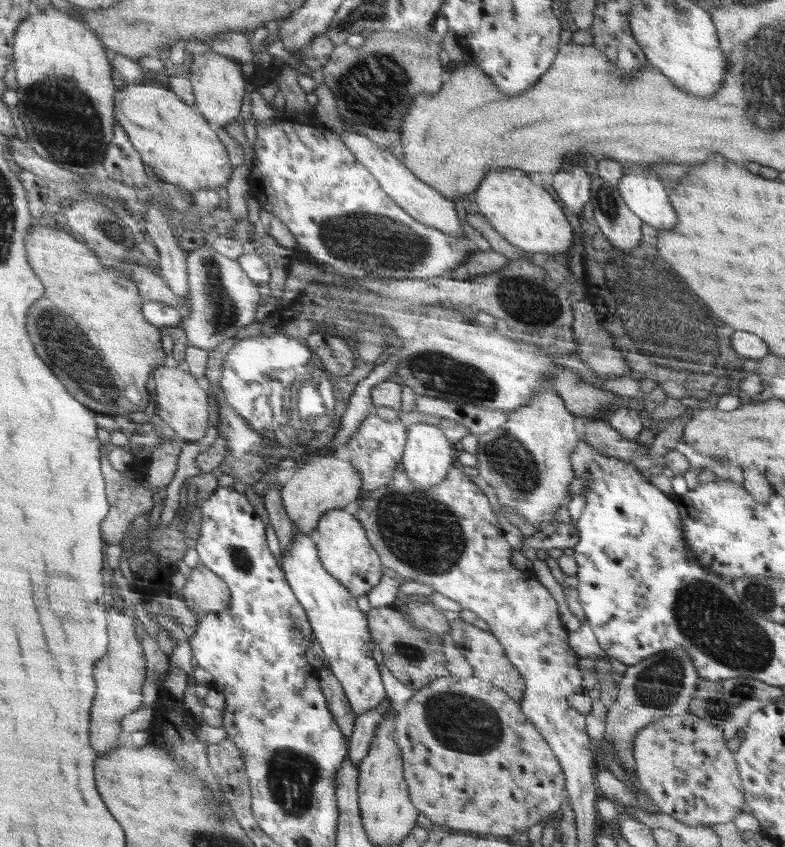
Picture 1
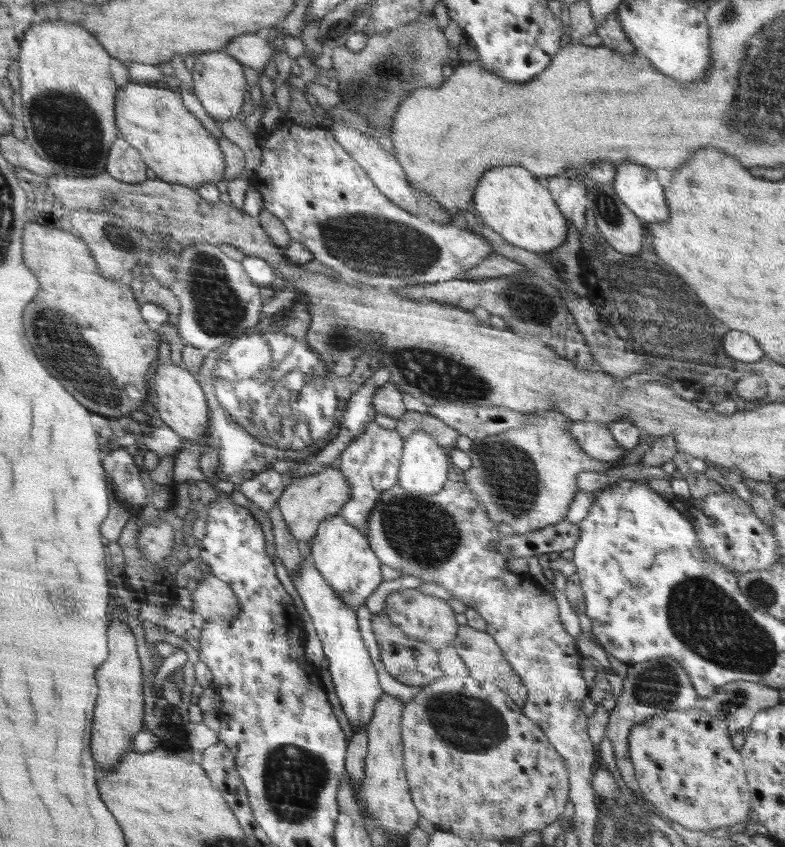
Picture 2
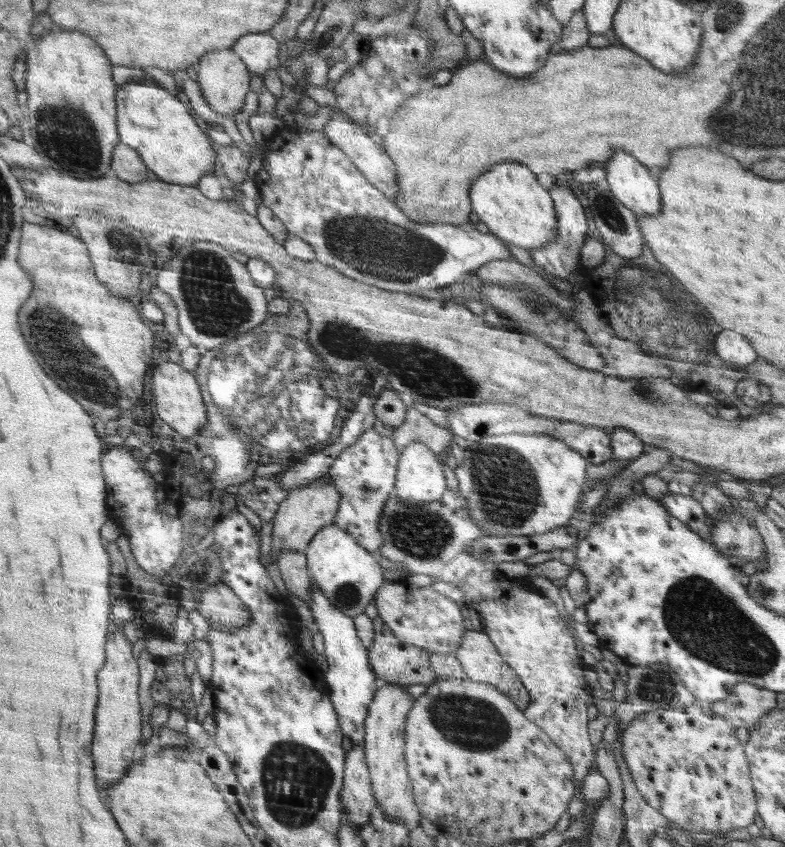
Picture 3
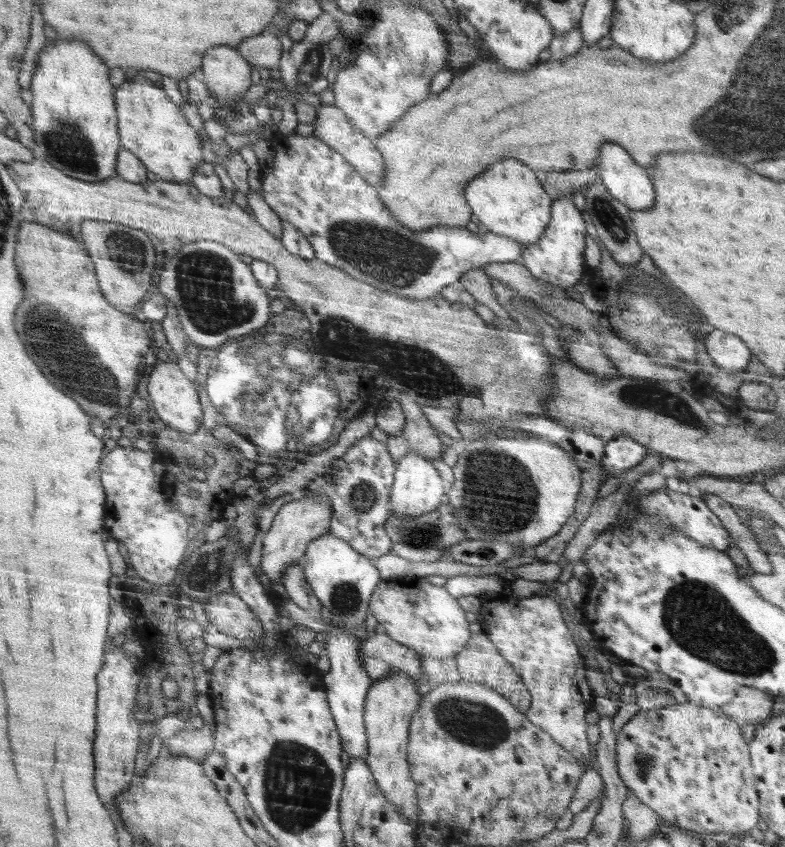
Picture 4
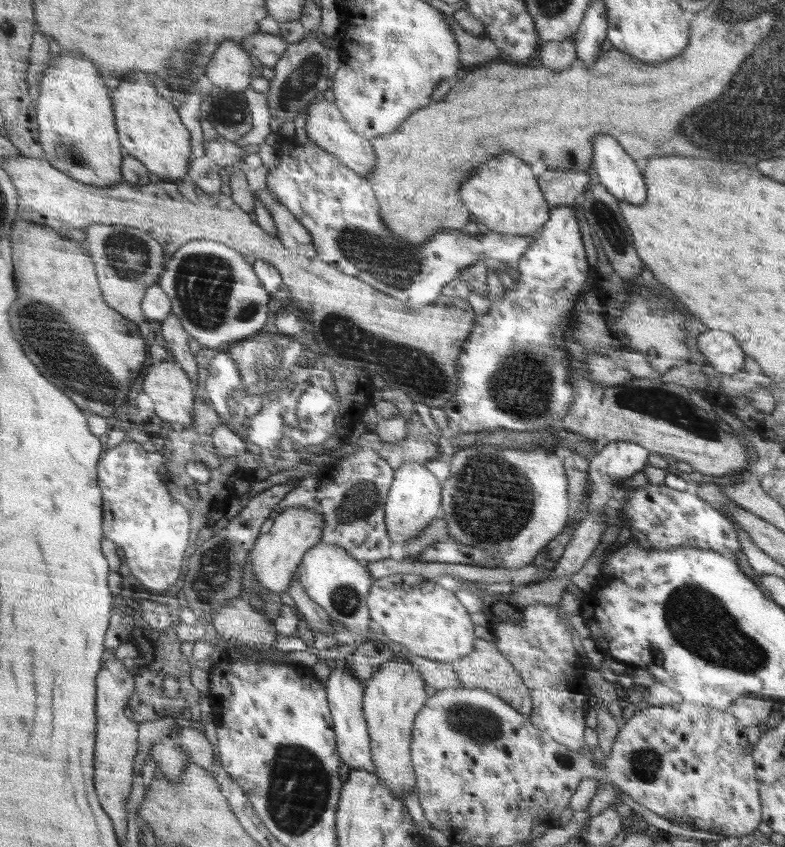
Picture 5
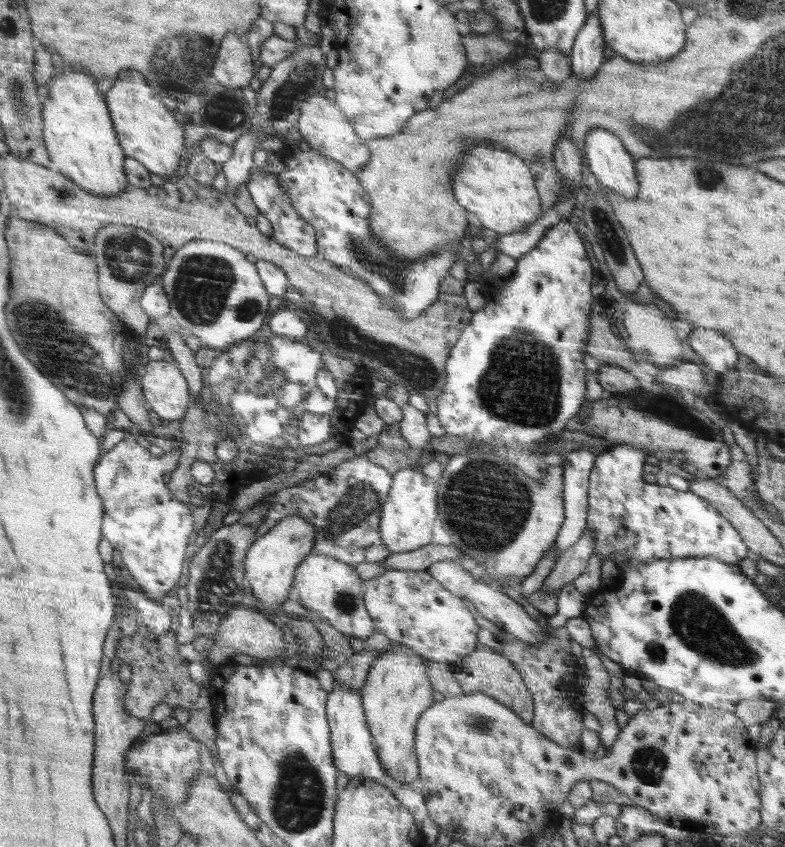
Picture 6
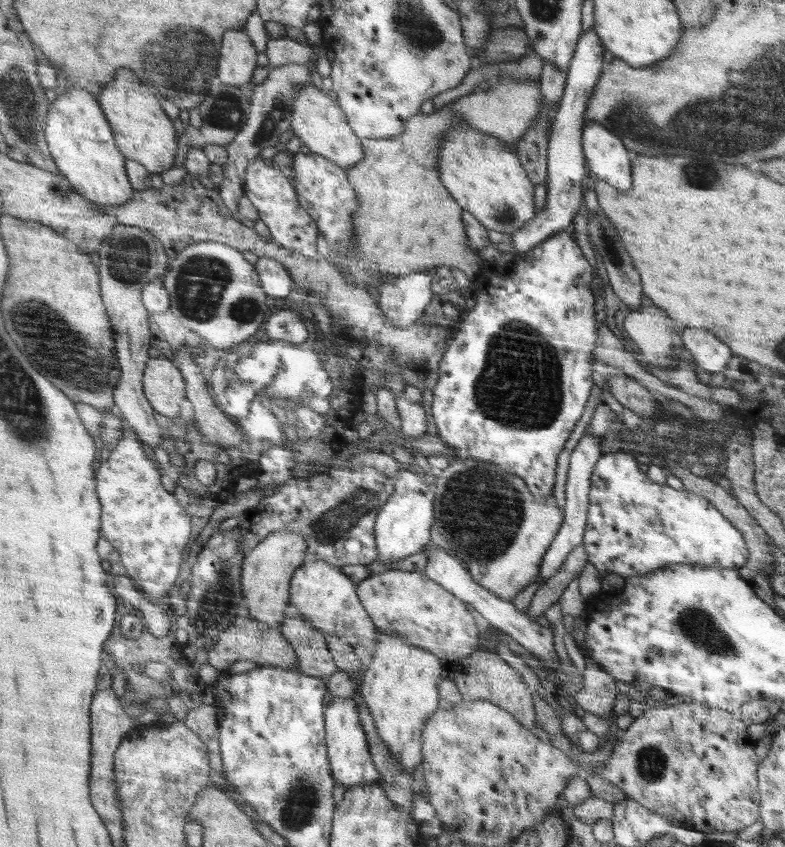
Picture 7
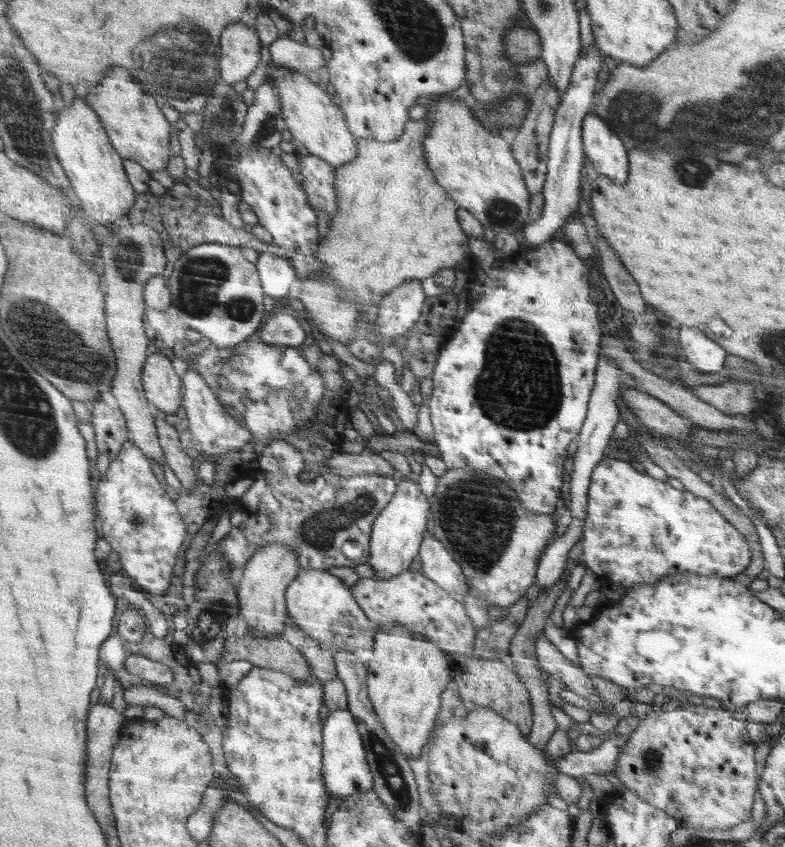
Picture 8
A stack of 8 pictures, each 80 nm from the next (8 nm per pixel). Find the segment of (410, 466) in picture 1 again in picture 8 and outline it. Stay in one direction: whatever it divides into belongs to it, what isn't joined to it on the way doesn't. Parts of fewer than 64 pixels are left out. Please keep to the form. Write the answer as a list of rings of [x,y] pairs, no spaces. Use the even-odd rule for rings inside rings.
[[[397,477],[397,488],[382,513],[375,518],[374,530],[371,534],[371,556],[368,564],[372,568],[374,579],[390,580],[393,575],[411,569],[417,562],[419,550],[426,536],[426,522],[428,522],[428,500],[422,496],[418,486],[406,477]]]

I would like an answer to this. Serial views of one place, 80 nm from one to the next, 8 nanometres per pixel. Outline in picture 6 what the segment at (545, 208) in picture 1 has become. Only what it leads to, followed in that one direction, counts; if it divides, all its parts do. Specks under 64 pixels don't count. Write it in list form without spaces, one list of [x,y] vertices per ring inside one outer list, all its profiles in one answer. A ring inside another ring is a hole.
[[[482,144],[468,150],[463,157],[459,158],[459,169],[455,172],[454,178],[454,195],[460,206],[466,207],[470,213],[472,220],[478,226],[485,226],[490,230],[496,231],[500,235],[520,232],[532,226],[534,222],[543,218],[544,208],[540,199],[538,188],[534,188],[533,172],[528,170],[528,166],[524,164],[525,160],[506,150],[502,150],[496,144]]]

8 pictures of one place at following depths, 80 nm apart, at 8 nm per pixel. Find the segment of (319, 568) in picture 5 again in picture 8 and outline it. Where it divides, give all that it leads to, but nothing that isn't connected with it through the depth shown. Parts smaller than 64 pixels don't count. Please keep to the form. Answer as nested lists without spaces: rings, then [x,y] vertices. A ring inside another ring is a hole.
[[[327,569],[302,570],[294,581],[288,585],[286,594],[287,614],[300,631],[319,642],[331,652],[341,648],[344,652],[352,652],[356,648],[364,648],[375,642],[379,624],[367,617],[362,607],[356,602],[350,586],[338,575]]]

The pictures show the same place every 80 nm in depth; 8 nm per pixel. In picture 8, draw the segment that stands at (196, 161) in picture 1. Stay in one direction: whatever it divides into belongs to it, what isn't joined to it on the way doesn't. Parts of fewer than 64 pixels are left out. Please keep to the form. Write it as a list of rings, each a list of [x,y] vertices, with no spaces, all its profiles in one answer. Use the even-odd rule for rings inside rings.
[[[112,68],[108,78],[90,87],[86,101],[96,110],[100,121],[106,127],[112,147],[124,159],[140,163],[147,171],[166,169],[170,160],[170,124],[158,110],[153,96],[144,94],[134,82],[128,70]]]

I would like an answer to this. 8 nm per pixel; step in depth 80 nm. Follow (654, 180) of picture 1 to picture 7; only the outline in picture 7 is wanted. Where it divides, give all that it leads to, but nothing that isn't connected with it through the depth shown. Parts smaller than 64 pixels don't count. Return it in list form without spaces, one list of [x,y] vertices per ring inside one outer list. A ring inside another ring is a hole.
[[[590,121],[583,128],[581,139],[588,168],[598,180],[627,191],[633,185],[630,176],[630,158],[626,145],[619,136],[614,136],[604,125]]]

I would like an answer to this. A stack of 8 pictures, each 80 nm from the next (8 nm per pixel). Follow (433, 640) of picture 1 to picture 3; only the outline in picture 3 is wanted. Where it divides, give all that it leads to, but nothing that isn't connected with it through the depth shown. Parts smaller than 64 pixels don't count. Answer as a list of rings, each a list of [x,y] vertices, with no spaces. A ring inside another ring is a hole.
[[[378,616],[373,620],[373,630],[375,633],[374,640],[367,650],[370,652],[372,670],[375,671],[375,675],[380,683],[396,683],[400,686],[413,684],[428,686],[439,679],[435,671],[431,668],[432,654],[430,652],[419,646],[396,639],[391,628]]]

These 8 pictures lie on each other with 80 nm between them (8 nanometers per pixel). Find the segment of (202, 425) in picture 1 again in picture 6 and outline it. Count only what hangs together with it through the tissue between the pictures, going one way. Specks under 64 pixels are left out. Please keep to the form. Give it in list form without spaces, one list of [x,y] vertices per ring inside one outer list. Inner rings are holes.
[[[160,360],[160,362],[150,361],[147,366],[147,374],[141,378],[143,383],[144,396],[152,410],[162,420],[180,420],[186,414],[188,408],[188,384],[184,380],[186,376],[180,374],[180,370],[172,364],[168,364],[168,360]]]

